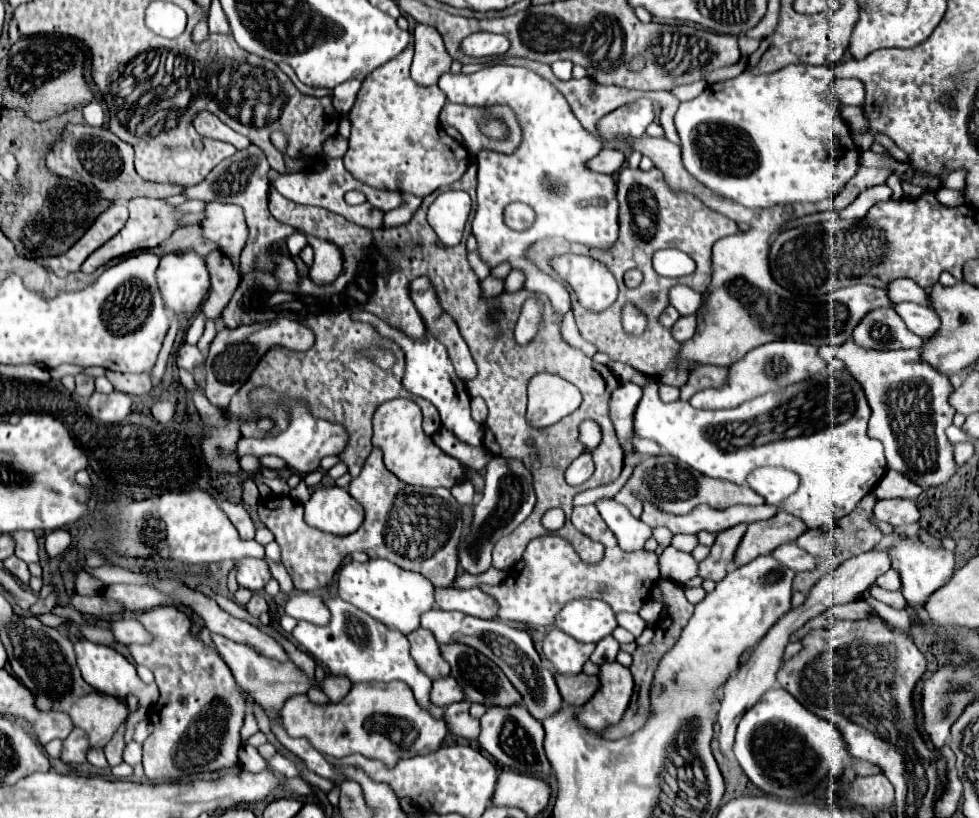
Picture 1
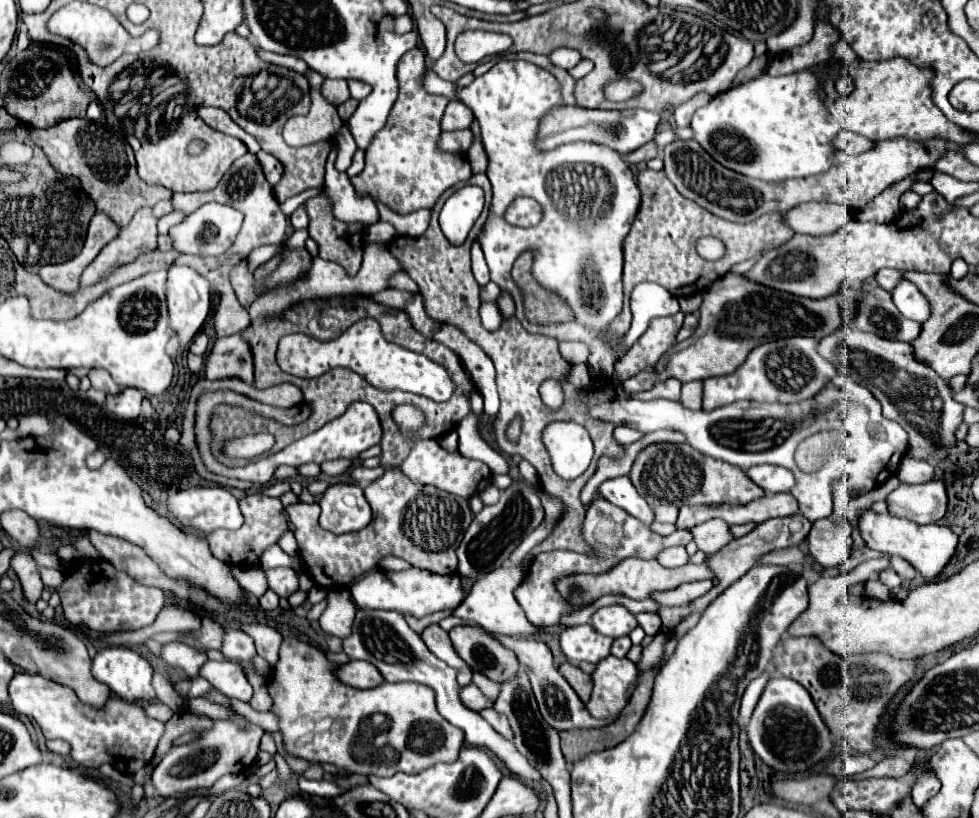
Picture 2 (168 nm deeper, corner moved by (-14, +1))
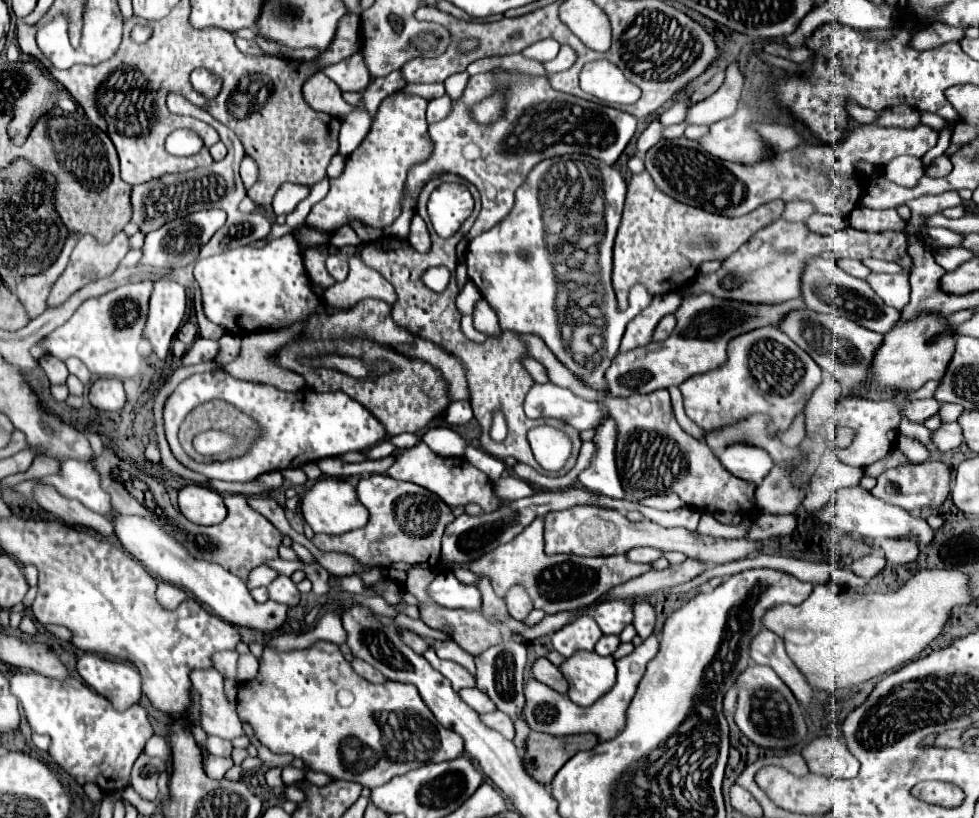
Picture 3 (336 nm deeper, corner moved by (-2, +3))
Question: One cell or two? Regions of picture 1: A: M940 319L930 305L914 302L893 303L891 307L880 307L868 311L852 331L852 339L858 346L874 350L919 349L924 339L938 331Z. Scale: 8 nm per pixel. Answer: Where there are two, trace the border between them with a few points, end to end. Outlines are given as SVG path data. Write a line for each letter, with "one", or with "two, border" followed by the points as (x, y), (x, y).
A: two, border (891, 306), (903, 323), (923, 339)

